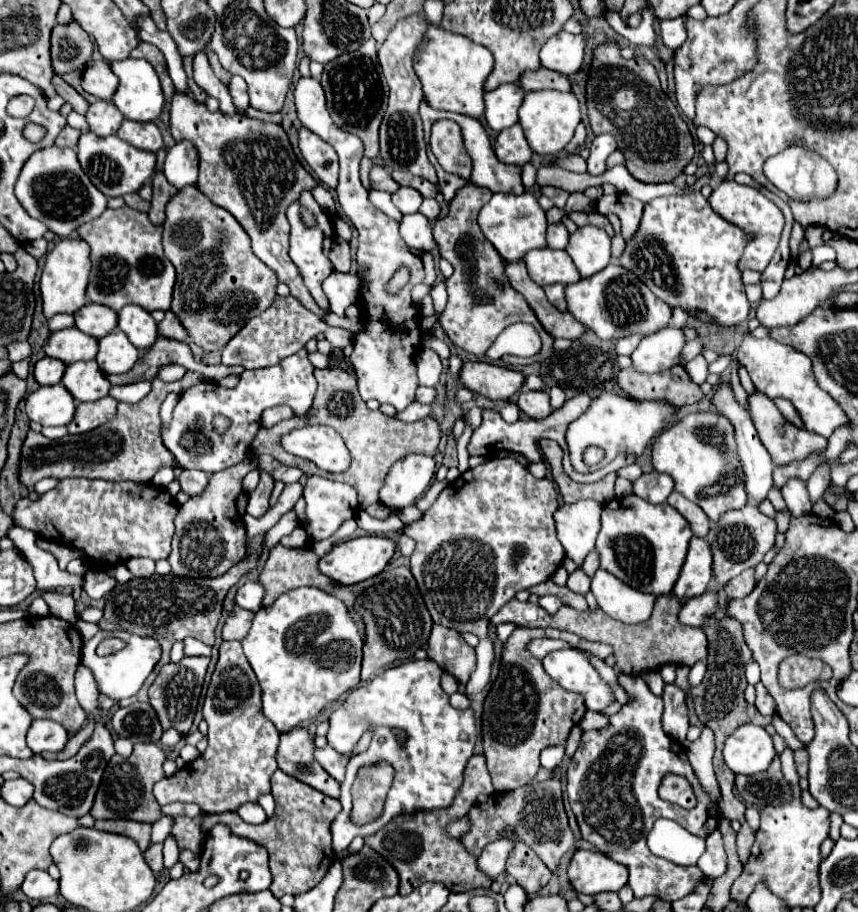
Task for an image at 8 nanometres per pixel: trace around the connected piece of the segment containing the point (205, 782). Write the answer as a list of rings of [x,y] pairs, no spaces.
[[[241,642],[221,644],[217,668],[203,704],[203,718],[209,724],[207,750],[175,776],[155,784],[153,794],[157,802],[161,806],[171,802],[195,802],[207,814],[221,814],[233,812],[237,806],[269,792],[269,778],[277,770],[275,752],[279,732],[261,712],[261,688],[243,654]]]

